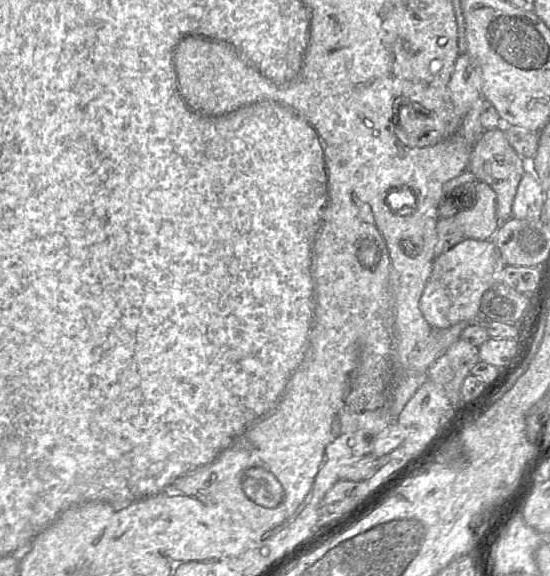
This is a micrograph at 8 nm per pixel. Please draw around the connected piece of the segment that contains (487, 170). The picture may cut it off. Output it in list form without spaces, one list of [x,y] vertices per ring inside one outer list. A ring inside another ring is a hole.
[[[503,125],[483,132],[480,139],[471,148],[468,170],[475,175],[478,181],[487,183],[494,190],[496,213],[500,222],[510,219],[517,188],[524,173],[528,171],[528,163],[509,144]]]

